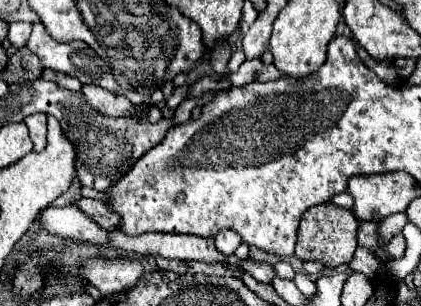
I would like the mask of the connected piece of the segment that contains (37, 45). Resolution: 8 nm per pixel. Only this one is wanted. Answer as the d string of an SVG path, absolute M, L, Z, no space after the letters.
M33 23L33 33L31 33L29 41L27 41L27 47L41 59L43 67L49 67L49 69L53 69L53 71L61 71L61 73L67 73L67 75L71 75L71 77L77 77L81 83L93 83L93 85L99 85L99 87L103 87L103 89L107 89L107 91L123 93L123 95L127 95L127 97L131 99L131 103L143 103L143 97L141 97L139 93L135 93L135 91L125 91L125 89L121 89L121 87L115 83L111 71L105 71L105 69L101 67L101 65L103 65L101 59L99 59L99 57L95 55L95 51L93 51L87 43L83 43L83 41L59 43L59 41L55 41L55 39L45 31L43 23Z

